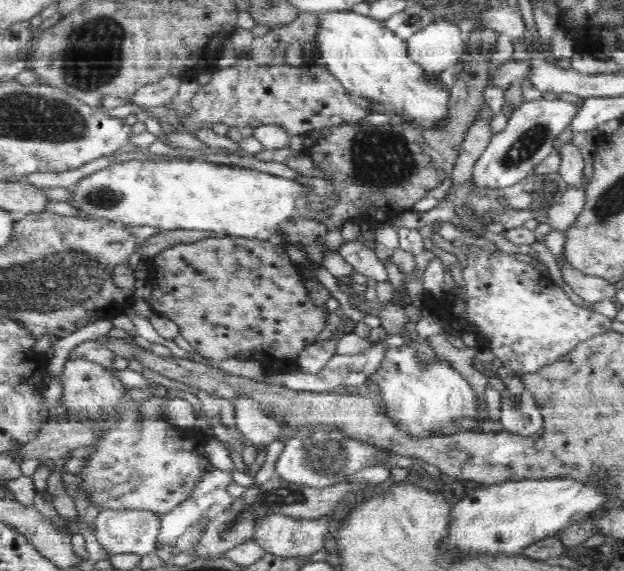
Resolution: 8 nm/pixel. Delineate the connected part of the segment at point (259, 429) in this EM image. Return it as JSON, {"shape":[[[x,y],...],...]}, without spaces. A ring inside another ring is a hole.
{"shape":[[[245,395],[232,398],[235,428],[242,432],[249,444],[263,444],[268,447],[276,438],[283,438],[290,444],[298,430],[292,426],[282,427],[277,419],[265,414],[256,401],[249,400]]]}

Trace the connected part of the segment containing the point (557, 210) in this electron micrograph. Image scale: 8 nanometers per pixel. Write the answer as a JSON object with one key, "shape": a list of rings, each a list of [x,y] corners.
{"shape":[[[562,184],[562,195],[560,202],[556,202],[547,212],[547,223],[554,230],[566,232],[570,224],[578,218],[585,206],[586,188],[570,187]]]}

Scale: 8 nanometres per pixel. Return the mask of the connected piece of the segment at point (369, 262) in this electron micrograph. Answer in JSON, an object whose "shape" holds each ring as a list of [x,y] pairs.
{"shape":[[[358,239],[356,242],[346,242],[344,240],[337,252],[354,268],[354,274],[374,279],[378,283],[388,281],[386,268],[376,257],[374,251],[361,244],[361,239]]]}

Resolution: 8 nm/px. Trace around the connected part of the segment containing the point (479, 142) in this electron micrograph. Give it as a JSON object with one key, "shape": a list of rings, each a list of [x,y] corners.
{"shape":[[[480,117],[476,118],[461,144],[461,152],[451,173],[452,185],[464,185],[471,180],[476,161],[484,153],[492,138],[490,123],[482,121]]]}

